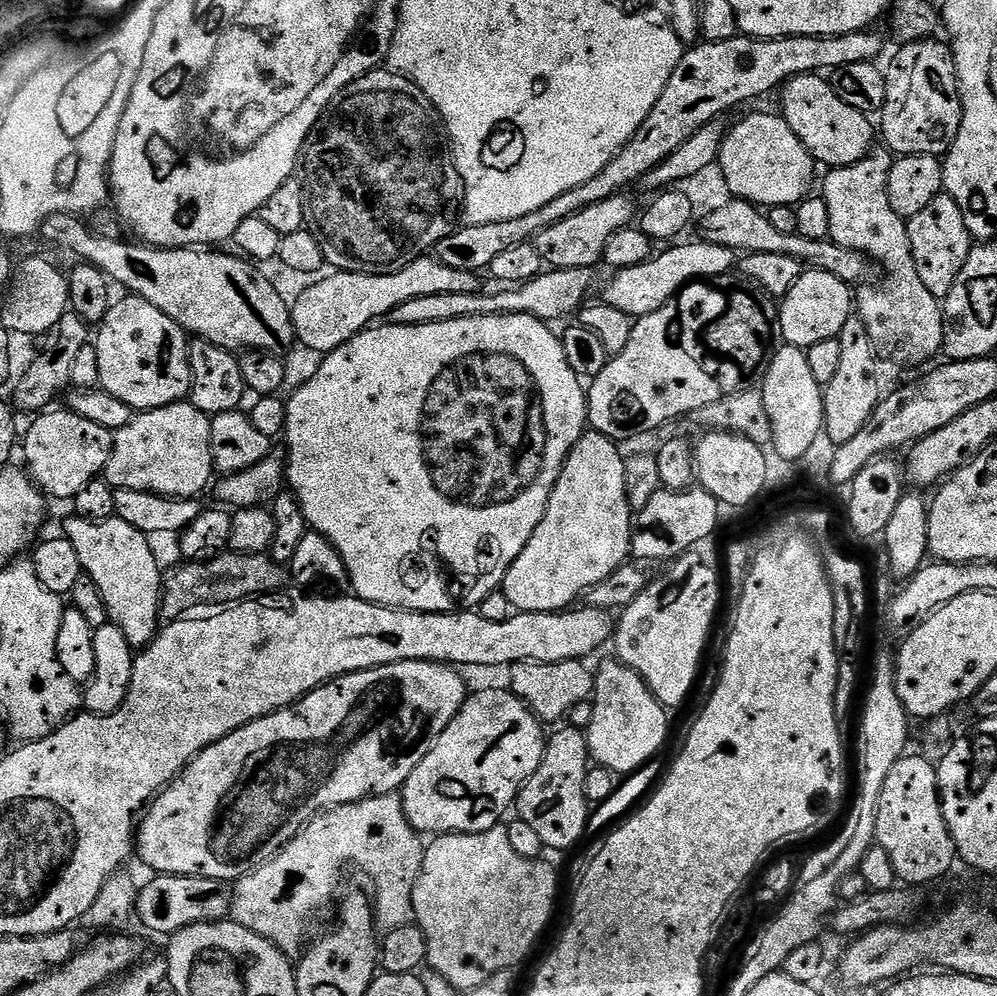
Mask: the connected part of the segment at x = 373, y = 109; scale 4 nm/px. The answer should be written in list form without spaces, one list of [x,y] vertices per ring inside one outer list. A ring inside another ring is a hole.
[[[377,70],[359,76],[350,86],[346,86],[334,97],[328,109],[320,115],[319,122],[312,127],[312,132],[306,138],[302,153],[302,172],[306,181],[306,218],[304,219],[306,231],[318,238],[318,246],[322,246],[325,261],[333,269],[341,272],[361,272],[377,276],[390,274],[406,267],[410,262],[421,259],[425,254],[431,253],[442,238],[454,234],[462,220],[464,206],[464,183],[458,174],[456,165],[446,147],[446,133],[444,121],[440,119],[438,110],[422,94],[422,90],[412,81],[400,76],[391,70]]]

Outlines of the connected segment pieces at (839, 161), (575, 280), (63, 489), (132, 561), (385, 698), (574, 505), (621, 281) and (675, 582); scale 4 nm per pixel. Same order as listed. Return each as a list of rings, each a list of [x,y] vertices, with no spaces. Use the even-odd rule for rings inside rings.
[[[823,75],[796,76],[779,89],[780,108],[784,120],[798,134],[802,146],[812,155],[817,165],[828,164],[829,169],[845,168],[866,158],[874,147],[878,132],[870,121],[869,113],[846,106],[838,94],[834,94],[831,83]]]
[[[557,268],[527,280],[515,290],[500,290],[504,292],[496,292],[493,296],[482,296],[482,293],[477,291],[470,294],[426,294],[422,298],[410,298],[410,302],[402,302],[402,306],[391,312],[390,320],[393,324],[422,326],[471,316],[530,314],[539,320],[553,322],[552,320],[560,320],[563,316],[570,315],[572,311],[573,315],[589,299],[587,296],[592,288],[592,275],[586,268]]]
[[[45,410],[35,417],[36,420],[22,436],[24,464],[32,483],[44,493],[45,497],[56,500],[75,501],[76,495],[90,482],[101,479],[104,467],[110,462],[112,438],[114,433],[90,418],[82,418],[71,410],[56,412]]]
[[[73,515],[72,520],[63,521],[63,535],[74,546],[74,550],[78,550],[78,558],[83,575],[94,578],[94,586],[98,586],[98,590],[102,594],[102,602],[106,602],[106,610],[108,611],[109,621],[118,626],[118,630],[122,630],[122,634],[126,634],[126,638],[132,643],[133,649],[143,650],[152,643],[156,637],[158,629],[162,624],[160,614],[160,593],[162,591],[162,567],[156,561],[156,556],[152,553],[152,544],[147,535],[138,530],[134,530],[134,526],[130,526],[130,522],[122,522],[118,519],[110,520],[87,520],[81,516]]]
[[[407,660],[406,662],[394,662],[379,668],[367,668],[361,672],[348,672],[344,676],[337,676],[329,680],[321,688],[315,688],[308,692],[289,708],[279,708],[274,714],[258,718],[222,738],[214,746],[202,750],[188,763],[188,767],[152,801],[150,807],[143,813],[136,830],[134,852],[148,868],[153,868],[153,873],[161,876],[201,876],[211,880],[223,880],[235,882],[241,876],[250,874],[258,866],[271,860],[280,848],[288,843],[317,813],[327,812],[331,808],[340,807],[346,803],[356,803],[359,800],[367,800],[370,796],[386,796],[403,789],[404,783],[410,778],[414,766],[430,754],[434,742],[438,742],[438,734],[454,722],[454,714],[462,710],[465,700],[470,695],[470,688],[464,685],[464,680],[459,676],[455,667],[446,664],[435,664],[429,660]]]
[[[591,430],[585,431],[579,442],[573,446],[571,454],[568,455],[566,462],[562,466],[558,482],[550,494],[548,505],[546,506],[546,514],[542,518],[542,522],[538,522],[534,534],[530,534],[530,542],[526,542],[522,554],[518,554],[518,558],[514,558],[514,562],[508,568],[508,573],[504,575],[502,591],[506,594],[506,598],[510,598],[512,607],[516,612],[558,612],[567,609],[569,606],[575,605],[579,601],[576,599],[579,596],[581,599],[588,589],[594,587],[598,582],[602,582],[602,578],[610,578],[610,574],[614,574],[614,570],[618,570],[618,566],[622,566],[629,559],[632,550],[632,521],[634,513],[626,498],[624,456],[622,451],[620,452],[620,448],[621,445],[609,436],[603,436],[600,432]]]
[[[695,242],[668,246],[665,252],[657,251],[652,259],[638,266],[621,268],[616,276],[604,288],[603,303],[622,310],[622,314],[639,318],[649,316],[660,309],[663,304],[675,297],[676,293],[693,282],[711,282],[718,276],[729,275],[738,259],[737,253],[726,246]],[[676,247],[677,248],[672,248]]]
[[[685,554],[683,556],[676,557],[667,565],[668,568],[661,576],[657,575],[646,586],[646,590],[642,590],[642,594],[638,594],[638,598],[634,598],[634,602],[630,602],[630,606],[623,609],[619,613],[618,619],[614,624],[614,645],[616,644],[616,652],[614,652],[615,659],[619,660],[621,664],[625,664],[630,670],[634,670],[637,674],[644,679],[646,686],[654,694],[654,698],[659,704],[664,705],[665,709],[673,710],[688,695],[692,692],[692,687],[696,684],[696,675],[700,672],[700,659],[704,656],[704,643],[708,640],[708,635],[712,632],[712,619],[716,616],[716,607],[720,604],[720,584],[722,588],[722,580],[716,577],[716,572],[707,564],[704,560],[699,560],[696,554]]]

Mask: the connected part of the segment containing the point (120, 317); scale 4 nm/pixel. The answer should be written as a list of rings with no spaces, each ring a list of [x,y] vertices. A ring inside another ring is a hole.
[[[124,294],[120,301],[113,303],[108,309],[106,318],[98,326],[94,336],[97,350],[99,387],[105,392],[114,394],[121,402],[126,402],[137,413],[149,412],[152,408],[161,408],[171,404],[179,404],[189,399],[192,391],[192,375],[188,361],[189,337],[183,328],[171,320],[158,306],[150,306],[146,298]]]

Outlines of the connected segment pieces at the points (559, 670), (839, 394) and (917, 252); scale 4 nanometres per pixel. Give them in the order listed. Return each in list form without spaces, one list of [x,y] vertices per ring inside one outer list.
[[[533,660],[518,662],[507,669],[509,680],[507,683],[511,692],[534,713],[537,720],[545,725],[556,726],[567,717],[572,707],[592,699],[594,672],[586,665],[584,660],[567,660],[553,664]]]
[[[853,314],[842,326],[838,337],[842,346],[840,355],[840,368],[836,377],[829,384],[823,385],[824,393],[824,430],[823,435],[832,439],[833,445],[845,444],[866,426],[866,422],[874,414],[882,399],[880,392],[880,372],[876,369],[878,357],[872,343],[870,334],[866,334],[866,326],[860,321],[859,315]]]
[[[941,194],[934,198],[934,202],[930,202],[930,206],[926,206],[926,210],[914,214],[914,218],[907,221],[907,226],[914,266],[918,266],[918,278],[922,278],[930,294],[934,294],[937,300],[943,302],[950,294],[950,286],[954,286],[954,278],[958,278],[962,266],[966,266],[966,258],[974,246],[970,230],[966,230],[966,218],[962,218],[962,210],[958,210],[958,202],[954,202],[954,198]]]

